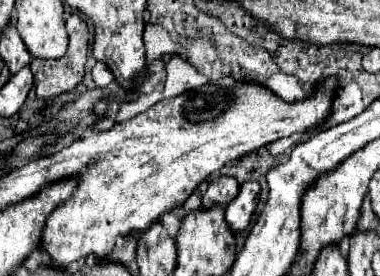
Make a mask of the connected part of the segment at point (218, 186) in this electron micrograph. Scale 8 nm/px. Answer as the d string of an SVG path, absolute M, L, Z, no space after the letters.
M220 175L214 181L210 181L204 197L202 197L202 207L210 209L212 205L228 205L240 191L240 185L234 177Z

